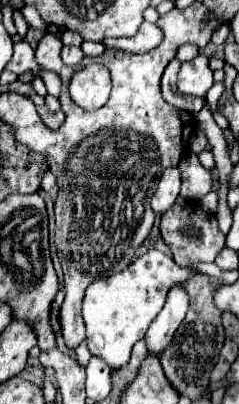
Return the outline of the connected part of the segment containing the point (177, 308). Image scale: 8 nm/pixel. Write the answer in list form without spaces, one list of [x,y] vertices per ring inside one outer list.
[[[174,285],[168,291],[164,309],[154,319],[154,323],[150,325],[150,329],[146,333],[146,345],[148,345],[150,353],[158,355],[172,341],[174,331],[178,329],[178,325],[182,323],[186,311],[188,311],[188,301],[190,299],[186,297],[186,291],[182,285]]]

